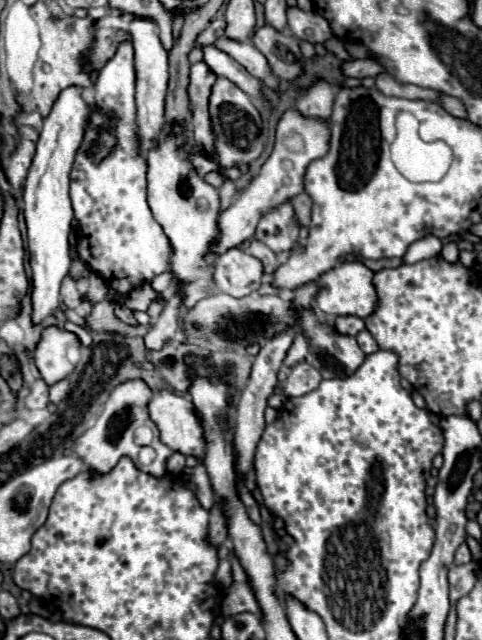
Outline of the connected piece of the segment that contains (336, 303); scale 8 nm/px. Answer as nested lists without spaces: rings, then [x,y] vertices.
[[[346,261],[346,263],[332,267],[316,281],[316,287],[318,287],[318,293],[314,299],[316,307],[328,315],[356,315],[356,317],[366,319],[374,311],[374,305],[376,305],[372,277],[374,277],[374,273],[360,261],[356,261],[356,263]]]

